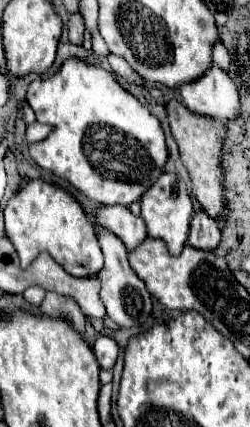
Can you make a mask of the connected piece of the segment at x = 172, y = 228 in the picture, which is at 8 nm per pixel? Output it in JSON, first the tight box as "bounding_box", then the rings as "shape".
{"bounding_box":[139,173,193,253],"shape":[[[161,173],[155,185],[151,185],[143,193],[139,203],[141,203],[141,217],[147,225],[147,233],[151,235],[151,239],[163,239],[169,245],[171,253],[181,253],[183,245],[187,243],[189,223],[193,215],[193,205],[187,185],[175,173]]]}

